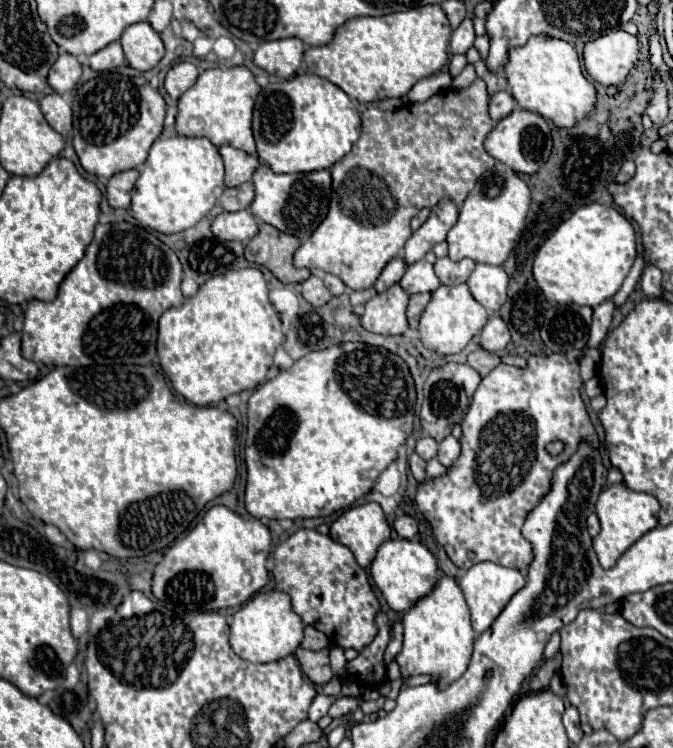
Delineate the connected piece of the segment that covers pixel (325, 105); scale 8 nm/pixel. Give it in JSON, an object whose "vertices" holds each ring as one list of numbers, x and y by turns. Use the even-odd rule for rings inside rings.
{"vertices":[[315,74,267,84,253,112,257,154,277,174,313,172,331,168,341,160,361,134,361,118,353,100,333,82]]}

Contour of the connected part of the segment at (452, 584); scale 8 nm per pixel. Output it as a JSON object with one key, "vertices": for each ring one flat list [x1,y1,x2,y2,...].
{"vertices":[[441,574,433,592,421,598,403,616,403,648,395,656,401,678,427,674,435,680,437,688,443,690,465,672,471,660,473,640,475,630,469,622,469,606,465,604,463,592,453,578]]}

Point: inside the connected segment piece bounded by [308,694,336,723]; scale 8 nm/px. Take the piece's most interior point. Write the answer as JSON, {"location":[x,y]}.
{"location":[321,704]}

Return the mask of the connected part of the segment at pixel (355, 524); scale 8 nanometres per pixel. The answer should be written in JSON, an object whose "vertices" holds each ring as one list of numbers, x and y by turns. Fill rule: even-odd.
{"vertices":[[367,502,343,512,331,524,329,536,351,548,355,560,363,568,367,568,373,562,379,546,389,540,391,526,381,506,375,502]]}

